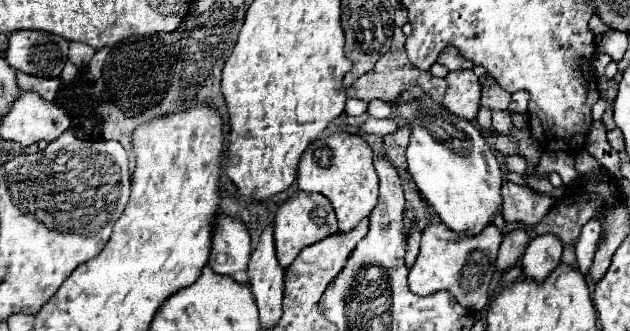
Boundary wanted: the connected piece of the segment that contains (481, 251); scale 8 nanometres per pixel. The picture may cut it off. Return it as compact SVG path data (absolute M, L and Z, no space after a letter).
M430 222L422 230L420 254L410 268L408 286L414 294L430 294L436 290L448 290L464 308L468 310L484 310L488 302L488 286L492 274L496 270L496 254L502 242L502 232L488 224L480 234L462 234L452 232L442 222Z

